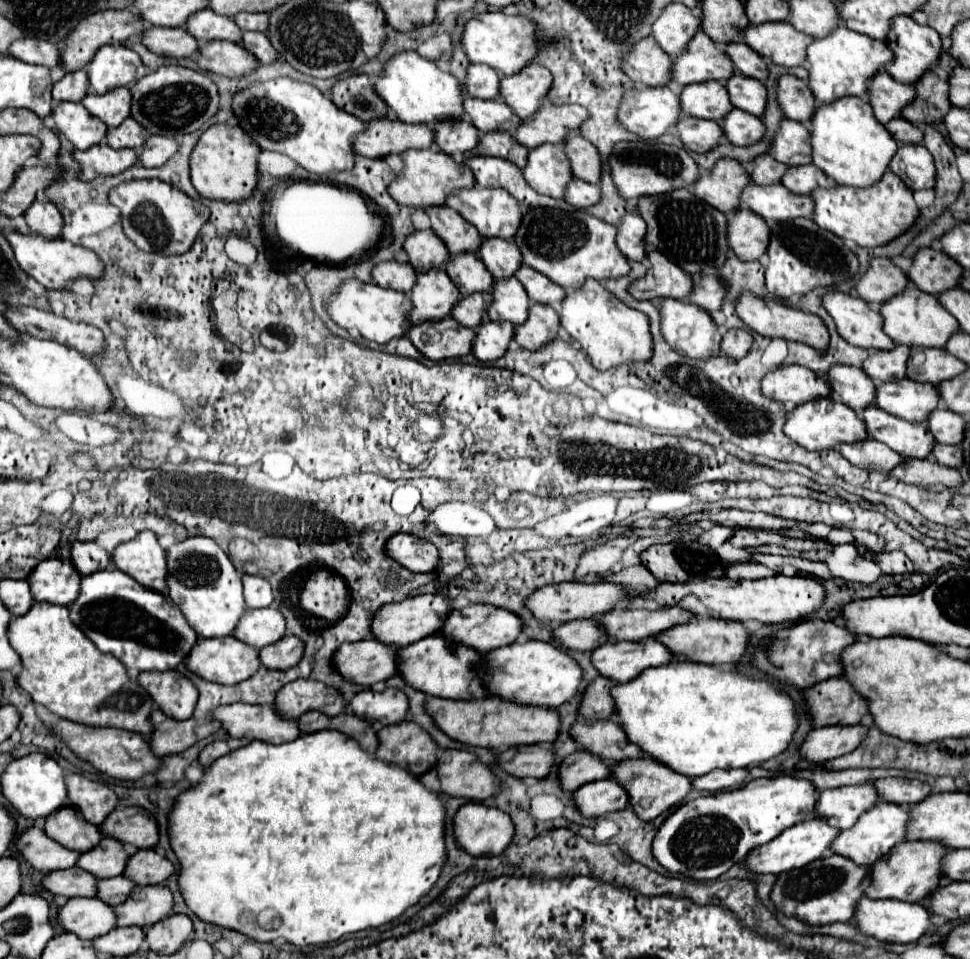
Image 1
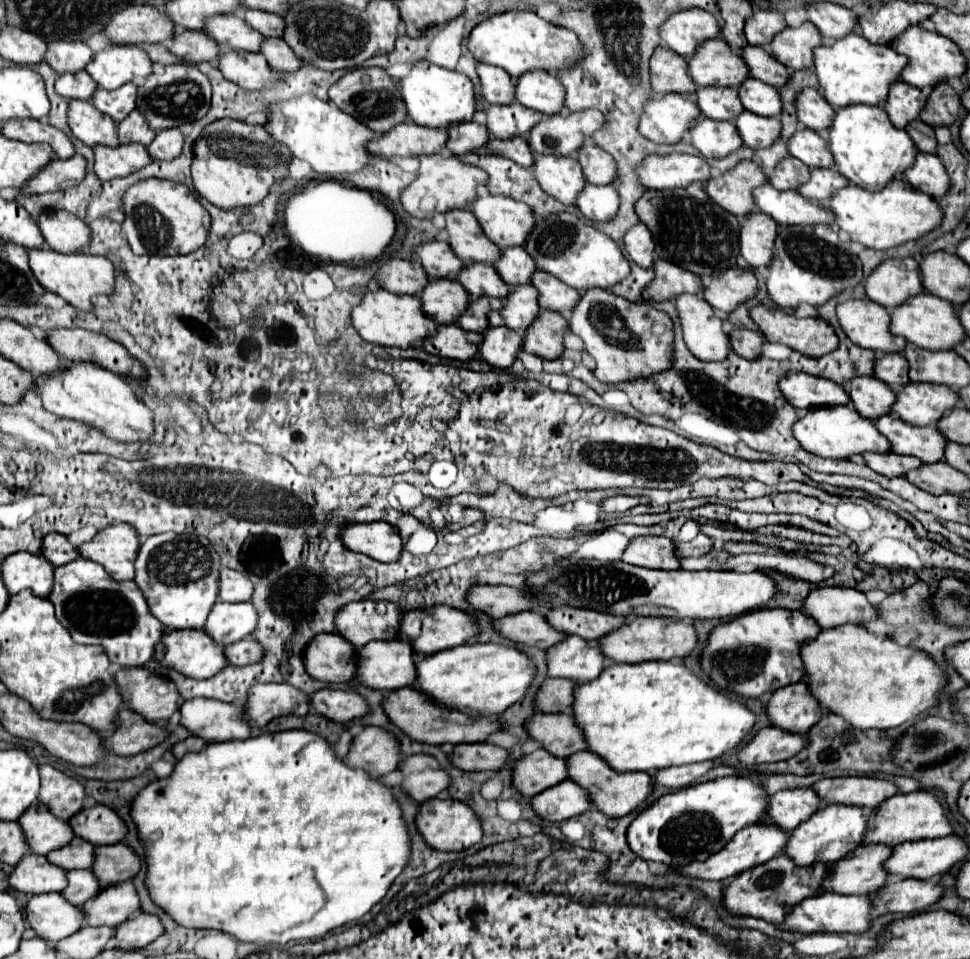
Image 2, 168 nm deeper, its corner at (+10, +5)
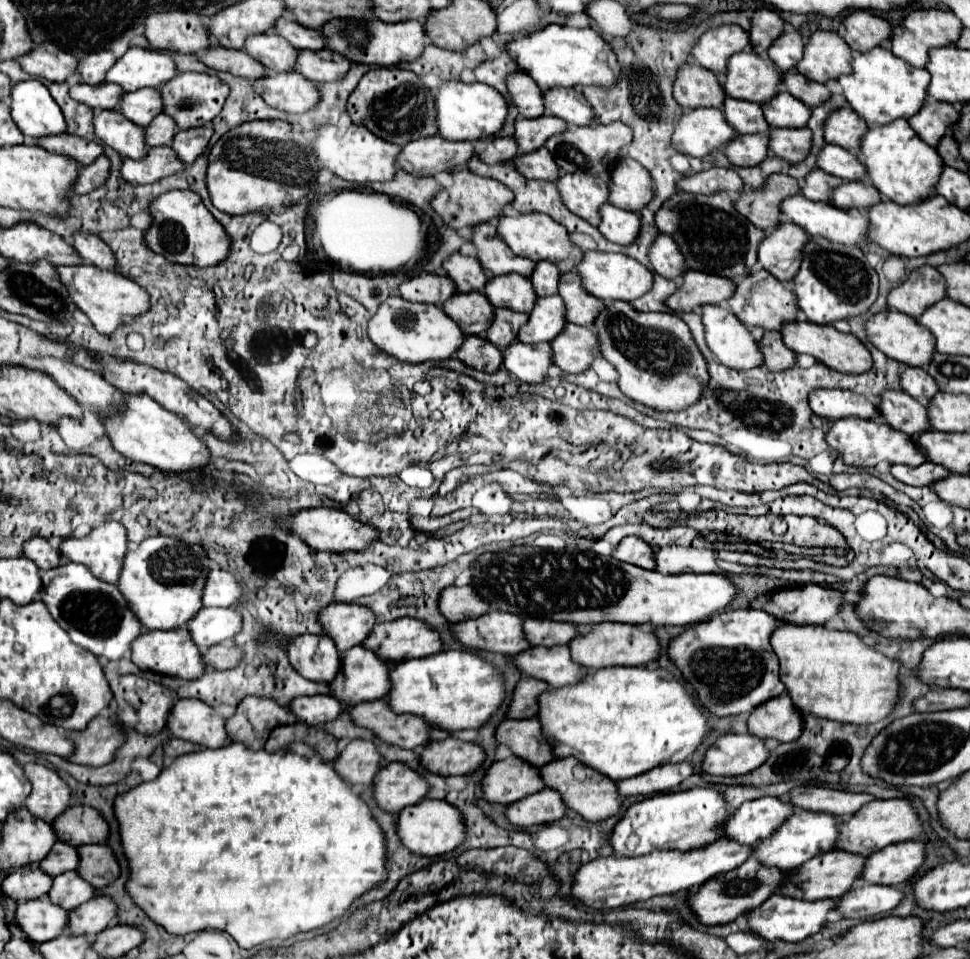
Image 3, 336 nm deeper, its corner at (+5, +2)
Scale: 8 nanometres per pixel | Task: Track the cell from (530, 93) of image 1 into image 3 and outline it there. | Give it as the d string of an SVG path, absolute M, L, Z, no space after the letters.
M551 88L543 94L545 112L565 120L567 124L587 126L593 122L591 106L587 104L585 96L579 92L575 94L573 88Z

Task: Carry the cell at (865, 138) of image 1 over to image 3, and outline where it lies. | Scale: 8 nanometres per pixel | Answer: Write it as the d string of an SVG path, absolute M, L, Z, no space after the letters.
M897 118L883 126L869 126L859 144L859 160L867 170L867 178L885 198L897 204L907 204L923 200L923 196L933 192L935 180L939 180L939 172L943 170L943 160L939 160L933 146L915 136L907 120Z

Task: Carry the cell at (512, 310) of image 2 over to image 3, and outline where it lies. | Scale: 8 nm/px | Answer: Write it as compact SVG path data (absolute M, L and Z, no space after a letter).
M539 296L533 310L529 312L529 320L519 330L519 340L523 342L549 342L553 340L565 324L563 316L563 300L559 296Z

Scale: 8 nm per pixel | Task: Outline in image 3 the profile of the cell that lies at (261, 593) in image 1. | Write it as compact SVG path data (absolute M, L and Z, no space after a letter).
M213 568L207 578L207 588L203 596L203 606L235 606L243 596L239 580L225 570Z

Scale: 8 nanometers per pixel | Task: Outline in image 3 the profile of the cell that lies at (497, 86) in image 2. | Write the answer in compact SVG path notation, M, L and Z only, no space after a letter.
M513 72L505 80L507 92L511 96L513 106L525 118L535 118L543 114L543 90L523 72Z

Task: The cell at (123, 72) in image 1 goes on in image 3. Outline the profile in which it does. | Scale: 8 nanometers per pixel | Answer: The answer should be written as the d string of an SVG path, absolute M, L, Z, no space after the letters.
M133 46L105 74L105 82L119 84L125 92L133 92L145 86L159 88L175 74L177 68L165 54Z

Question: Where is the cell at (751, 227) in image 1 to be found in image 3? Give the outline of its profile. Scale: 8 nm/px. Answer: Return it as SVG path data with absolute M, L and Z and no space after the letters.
M783 222L769 230L759 244L759 264L777 280L787 282L799 270L799 248L807 242L803 228Z

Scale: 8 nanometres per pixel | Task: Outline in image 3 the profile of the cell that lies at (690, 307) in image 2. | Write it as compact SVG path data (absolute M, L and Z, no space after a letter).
M705 304L701 306L701 322L705 328L705 342L709 350L719 358L719 362L727 368L737 368L737 370L749 370L755 366L761 366L763 356L759 356L757 342L753 336L747 332L747 328L737 320L737 316L723 306L715 304Z

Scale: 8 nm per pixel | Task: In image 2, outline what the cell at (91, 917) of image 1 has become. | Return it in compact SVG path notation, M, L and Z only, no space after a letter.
M60 893L34 895L26 903L26 921L44 941L60 941L76 933L84 923L84 911L68 903Z

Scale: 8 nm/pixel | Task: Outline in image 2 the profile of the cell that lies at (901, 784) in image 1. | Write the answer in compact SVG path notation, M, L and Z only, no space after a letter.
M838 777L838 779L822 779L812 785L814 793L822 797L826 803L844 803L858 805L862 809L874 809L884 799L898 793L896 785L884 779L872 777Z

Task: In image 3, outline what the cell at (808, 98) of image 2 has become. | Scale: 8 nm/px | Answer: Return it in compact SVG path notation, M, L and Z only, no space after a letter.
M849 106L831 112L823 122L825 142L833 142L855 152L859 148L859 136L863 136L865 130L867 124L859 120L859 116L855 116L855 112Z

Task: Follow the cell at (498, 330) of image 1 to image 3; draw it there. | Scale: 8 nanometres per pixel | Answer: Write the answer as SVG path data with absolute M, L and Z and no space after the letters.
M519 340L511 342L503 350L503 368L511 372L521 382L541 382L547 376L551 364L551 352L547 342L523 344Z

